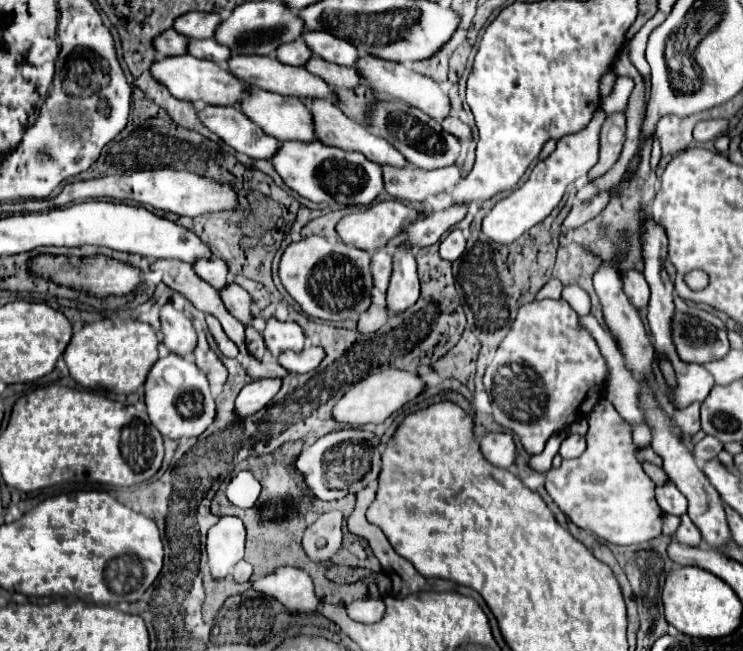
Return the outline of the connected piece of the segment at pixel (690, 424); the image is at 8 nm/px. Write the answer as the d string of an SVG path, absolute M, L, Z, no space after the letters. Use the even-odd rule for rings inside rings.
M691 404L685 410L675 410L673 420L685 436L693 436L695 432L701 430L701 426L699 426L699 404Z

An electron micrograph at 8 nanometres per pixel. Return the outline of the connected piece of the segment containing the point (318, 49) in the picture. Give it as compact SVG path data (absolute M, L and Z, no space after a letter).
M305 32L303 40L315 56L339 66L355 66L359 58L357 48L353 44L347 44L347 40L339 40L329 32Z

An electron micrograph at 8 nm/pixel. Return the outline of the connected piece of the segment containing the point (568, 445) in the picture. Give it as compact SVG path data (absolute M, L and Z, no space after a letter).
M569 434L561 442L559 454L561 454L561 458L577 458L583 454L583 450L585 450L585 438L579 434Z

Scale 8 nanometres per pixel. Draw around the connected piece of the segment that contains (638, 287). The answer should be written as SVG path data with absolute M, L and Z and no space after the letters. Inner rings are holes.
M631 270L629 274L623 274L623 290L627 294L627 298L631 300L631 304L635 304L637 310L647 308L649 302L649 284L643 278L643 274Z

